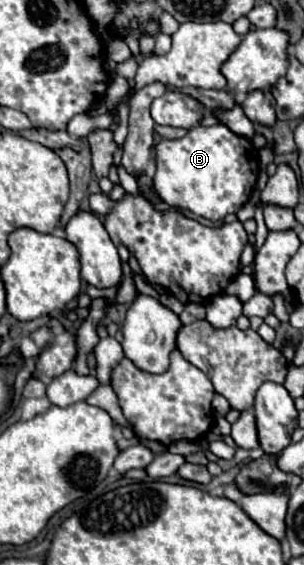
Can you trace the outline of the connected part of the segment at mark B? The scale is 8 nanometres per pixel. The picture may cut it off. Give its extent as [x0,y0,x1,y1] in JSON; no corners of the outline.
[154,124,260,220]

